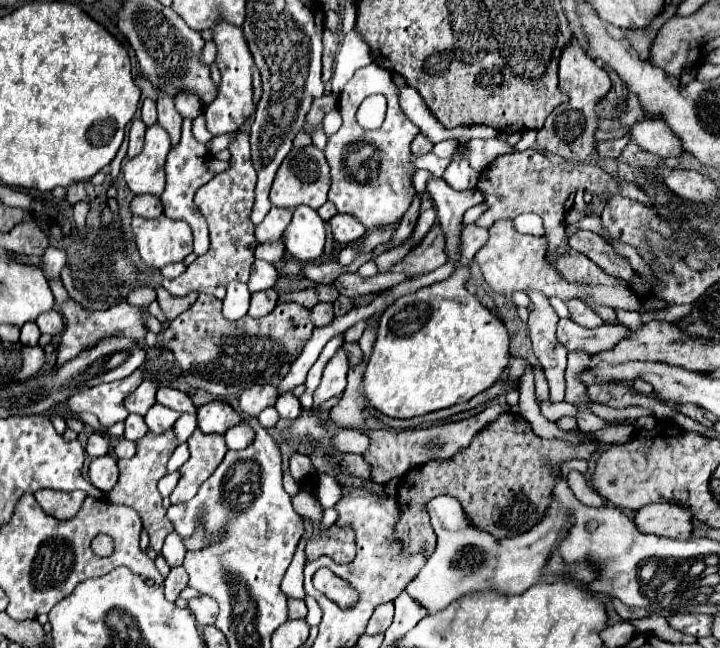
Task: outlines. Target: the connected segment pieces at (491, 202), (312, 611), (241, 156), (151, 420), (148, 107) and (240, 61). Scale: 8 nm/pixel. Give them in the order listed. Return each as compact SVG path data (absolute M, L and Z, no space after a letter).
M526 149L514 155L498 155L486 171L480 173L478 185L476 189L484 193L484 205L486 211L478 217L476 225L490 229L494 221L498 219L514 219L520 213L536 213L544 219L544 237L548 241L548 258L552 260L552 265L558 273L568 281L583 281L585 283L620 286L628 283L624 280L614 278L604 273L594 262L592 262L584 254L572 249L569 243L566 243L564 237L564 217L570 211L572 203L574 203L574 195L578 189L584 189L588 193L592 193L592 197L600 197L600 199L610 199L614 195L624 195L628 199L640 201L644 205L652 205L648 193L642 191L640 185L632 183L632 181L620 181L616 177L612 177L610 173L606 173L602 167L598 165L584 165L584 163L576 163L574 171L566 171L566 165L560 163L552 163L544 151L540 149Z
M307 596L305 597L304 601L308 608L308 614L305 620L311 627L318 626L322 618L322 611L319 608L316 600L311 596Z
M240 133L230 143L228 149L232 153L228 161L230 167L214 175L214 179L202 185L194 197L196 207L206 217L208 227L210 227L210 249L206 255L198 257L192 265L188 265L188 269L180 277L162 281L162 287L174 297L186 297L188 293L196 291L196 293L214 295L216 299L224 299L228 283L248 281L250 267L254 263L252 249L256 247L254 225L248 221L250 211L252 211L252 201L254 201L254 185L256 185L256 171L250 159L248 133Z
M154 403L148 409L148 413L144 415L144 421L146 421L146 425L148 425L148 429L152 433L164 433L164 431L168 431L176 423L178 417L180 417L178 411L168 409L168 407L160 405L160 403Z
M146 99L142 103L142 115L140 115L140 119L144 121L146 127L150 127L150 125L156 123L156 103L152 99Z
M226 21L214 27L214 43L218 47L218 55L216 55L216 63L220 67L222 73L222 81L218 87L218 97L214 99L214 103L210 103L204 109L204 117L206 117L206 129L212 135L222 135L222 133L234 133L240 129L240 125L256 111L256 103L252 99L252 73L250 67L254 63L250 49L244 41L242 29L228 25Z

